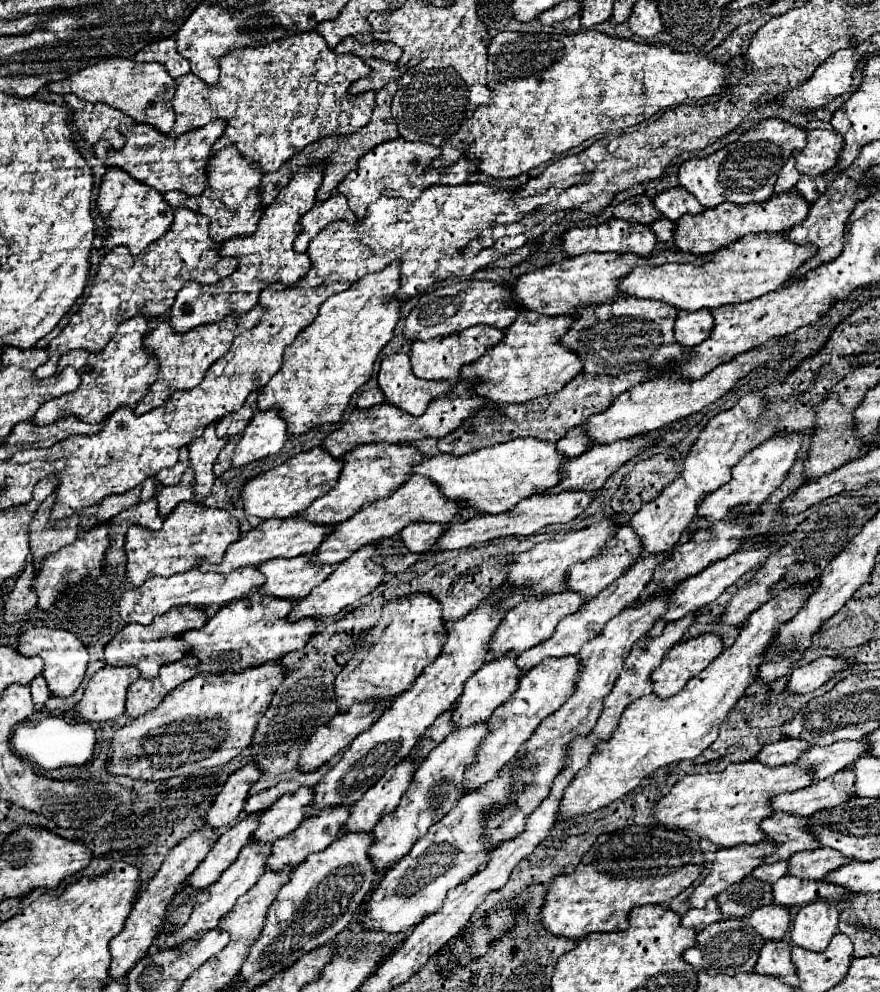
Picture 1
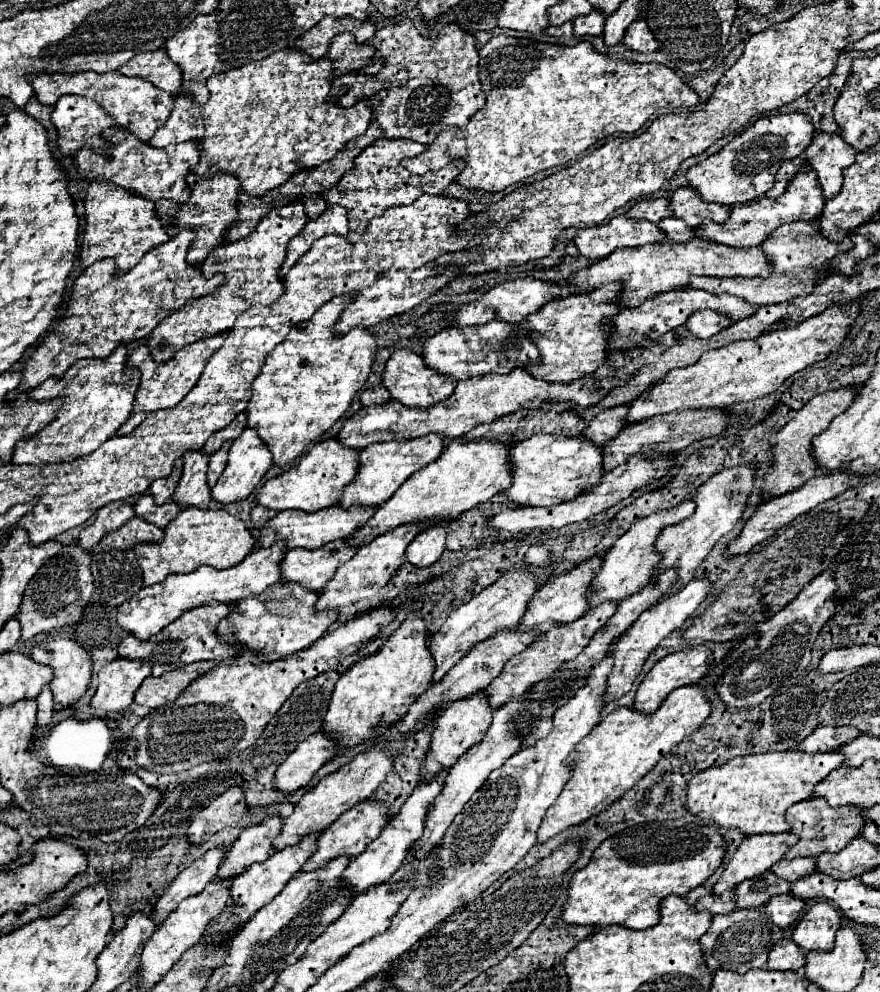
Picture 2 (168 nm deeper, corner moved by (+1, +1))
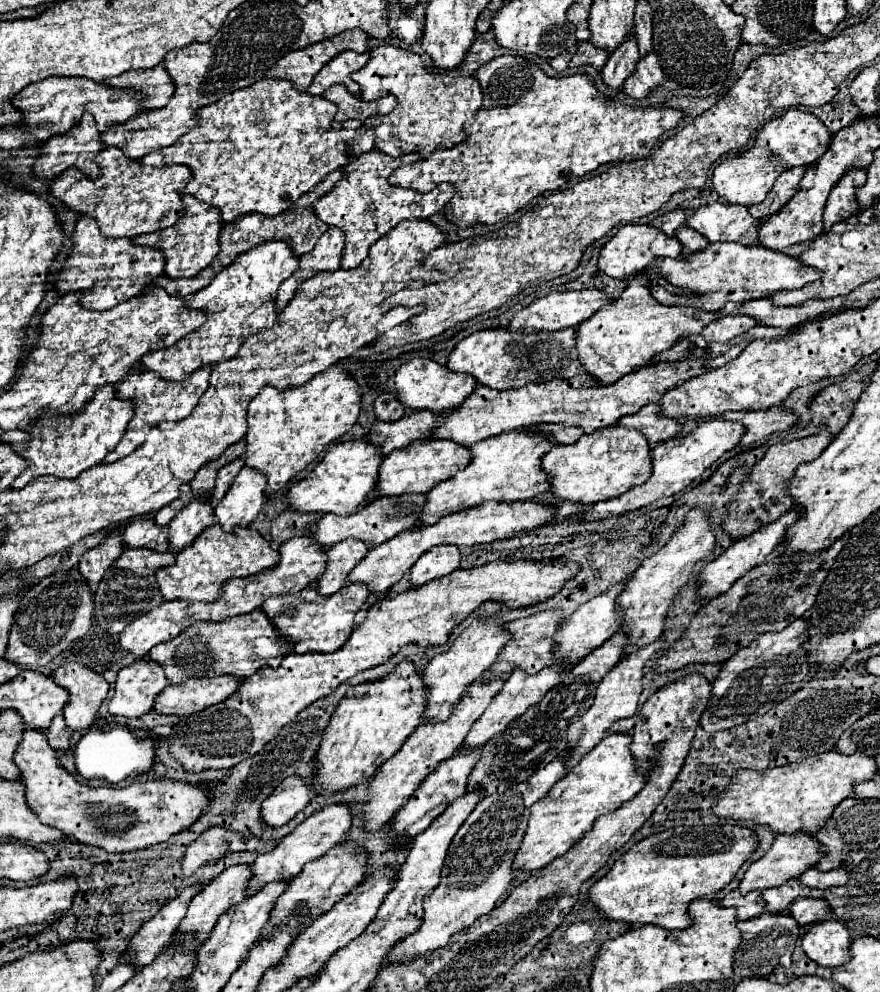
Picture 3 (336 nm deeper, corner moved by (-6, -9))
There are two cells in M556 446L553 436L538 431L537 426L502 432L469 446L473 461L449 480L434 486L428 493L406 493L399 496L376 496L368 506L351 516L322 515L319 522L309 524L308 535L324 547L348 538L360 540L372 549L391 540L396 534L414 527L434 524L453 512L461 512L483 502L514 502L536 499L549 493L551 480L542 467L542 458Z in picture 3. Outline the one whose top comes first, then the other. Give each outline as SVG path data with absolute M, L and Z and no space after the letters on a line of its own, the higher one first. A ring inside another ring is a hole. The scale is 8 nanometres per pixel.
M537 426L502 432L469 446L473 461L449 480L426 493L427 502L417 527L429 526L453 512L461 512L483 502L514 502L536 499L549 493L551 480L542 467L542 458L556 446L553 436L538 431Z
M426 493L376 496L372 498L368 506L358 510L355 514L351 514L351 516L334 515L332 513L322 515L322 519L319 522L309 524L308 535L324 547L332 546L348 538L354 538L364 542L368 549L372 549L382 544L382 542L391 540L396 534L400 534L404 530L417 527L421 521L426 502Z

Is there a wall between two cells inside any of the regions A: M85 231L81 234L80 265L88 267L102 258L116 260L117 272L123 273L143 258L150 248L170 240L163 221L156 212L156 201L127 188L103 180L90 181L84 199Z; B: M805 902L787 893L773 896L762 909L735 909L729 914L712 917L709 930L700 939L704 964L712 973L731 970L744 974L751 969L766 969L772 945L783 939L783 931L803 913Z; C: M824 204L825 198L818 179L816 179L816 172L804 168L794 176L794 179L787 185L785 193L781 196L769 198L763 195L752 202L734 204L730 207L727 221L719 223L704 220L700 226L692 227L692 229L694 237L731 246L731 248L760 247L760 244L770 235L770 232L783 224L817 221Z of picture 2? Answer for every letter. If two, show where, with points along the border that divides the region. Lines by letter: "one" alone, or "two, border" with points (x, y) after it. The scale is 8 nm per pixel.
A: one
B: two, border (763, 908), (764, 914), (783, 930)
C: one

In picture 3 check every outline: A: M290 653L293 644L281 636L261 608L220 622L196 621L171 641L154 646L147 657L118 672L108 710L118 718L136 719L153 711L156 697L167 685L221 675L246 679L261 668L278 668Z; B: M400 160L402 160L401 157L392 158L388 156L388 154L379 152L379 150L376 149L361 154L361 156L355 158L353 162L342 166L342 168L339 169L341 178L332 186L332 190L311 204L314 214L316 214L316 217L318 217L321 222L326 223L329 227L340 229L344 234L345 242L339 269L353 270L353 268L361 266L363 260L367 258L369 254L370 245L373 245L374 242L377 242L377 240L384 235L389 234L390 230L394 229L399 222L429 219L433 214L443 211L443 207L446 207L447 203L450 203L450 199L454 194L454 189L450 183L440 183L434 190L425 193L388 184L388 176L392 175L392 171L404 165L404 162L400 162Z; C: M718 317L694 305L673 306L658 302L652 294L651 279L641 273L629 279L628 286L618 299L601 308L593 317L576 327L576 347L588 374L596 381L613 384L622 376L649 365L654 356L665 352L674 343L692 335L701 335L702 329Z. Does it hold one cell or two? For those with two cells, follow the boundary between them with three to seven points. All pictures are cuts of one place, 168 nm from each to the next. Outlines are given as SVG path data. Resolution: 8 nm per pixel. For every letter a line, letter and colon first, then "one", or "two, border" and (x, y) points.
A: two, border (146, 657), (154, 660), (160, 666), (169, 684)
B: one
C: one

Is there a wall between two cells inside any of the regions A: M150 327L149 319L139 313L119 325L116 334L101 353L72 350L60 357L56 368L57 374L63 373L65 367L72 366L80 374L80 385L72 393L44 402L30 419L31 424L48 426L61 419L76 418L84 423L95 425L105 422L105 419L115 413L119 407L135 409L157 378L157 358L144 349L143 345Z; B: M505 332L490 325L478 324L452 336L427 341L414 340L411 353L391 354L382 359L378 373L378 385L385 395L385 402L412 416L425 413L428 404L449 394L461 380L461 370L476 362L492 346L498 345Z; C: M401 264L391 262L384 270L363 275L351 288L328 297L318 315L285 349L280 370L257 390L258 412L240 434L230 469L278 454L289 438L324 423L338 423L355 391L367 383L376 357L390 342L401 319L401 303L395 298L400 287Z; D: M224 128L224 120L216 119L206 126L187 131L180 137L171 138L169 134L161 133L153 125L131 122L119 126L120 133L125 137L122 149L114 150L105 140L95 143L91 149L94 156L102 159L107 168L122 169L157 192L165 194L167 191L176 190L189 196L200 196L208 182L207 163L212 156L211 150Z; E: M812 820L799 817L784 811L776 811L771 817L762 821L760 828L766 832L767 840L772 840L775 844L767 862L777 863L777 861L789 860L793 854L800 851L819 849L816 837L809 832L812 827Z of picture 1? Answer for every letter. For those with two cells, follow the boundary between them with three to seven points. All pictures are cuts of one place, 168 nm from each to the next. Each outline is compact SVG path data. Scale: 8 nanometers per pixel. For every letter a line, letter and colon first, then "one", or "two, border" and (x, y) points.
A: one
B: two, border (409, 355), (411, 369), (417, 376), (430, 380), (444, 380), (452, 386)
C: two, border (259, 410), (274, 407), (285, 423), (285, 429), (289, 437)
D: one
E: one

